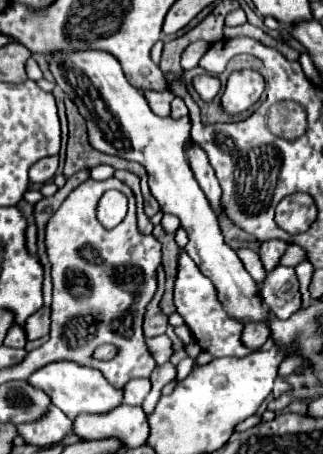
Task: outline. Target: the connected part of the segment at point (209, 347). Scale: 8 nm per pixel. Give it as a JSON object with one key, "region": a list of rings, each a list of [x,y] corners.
{"region":[[[186,251],[180,253],[180,261],[178,261],[174,305],[176,305],[176,311],[182,315],[184,323],[188,325],[188,329],[192,331],[196,343],[202,347],[202,351],[208,351],[212,357],[246,357],[246,355],[254,353],[252,349],[244,347],[244,343],[240,341],[244,323],[226,313],[226,309],[218,301],[212,281],[208,277],[204,277],[202,271],[198,271],[198,267],[186,255]]]}

